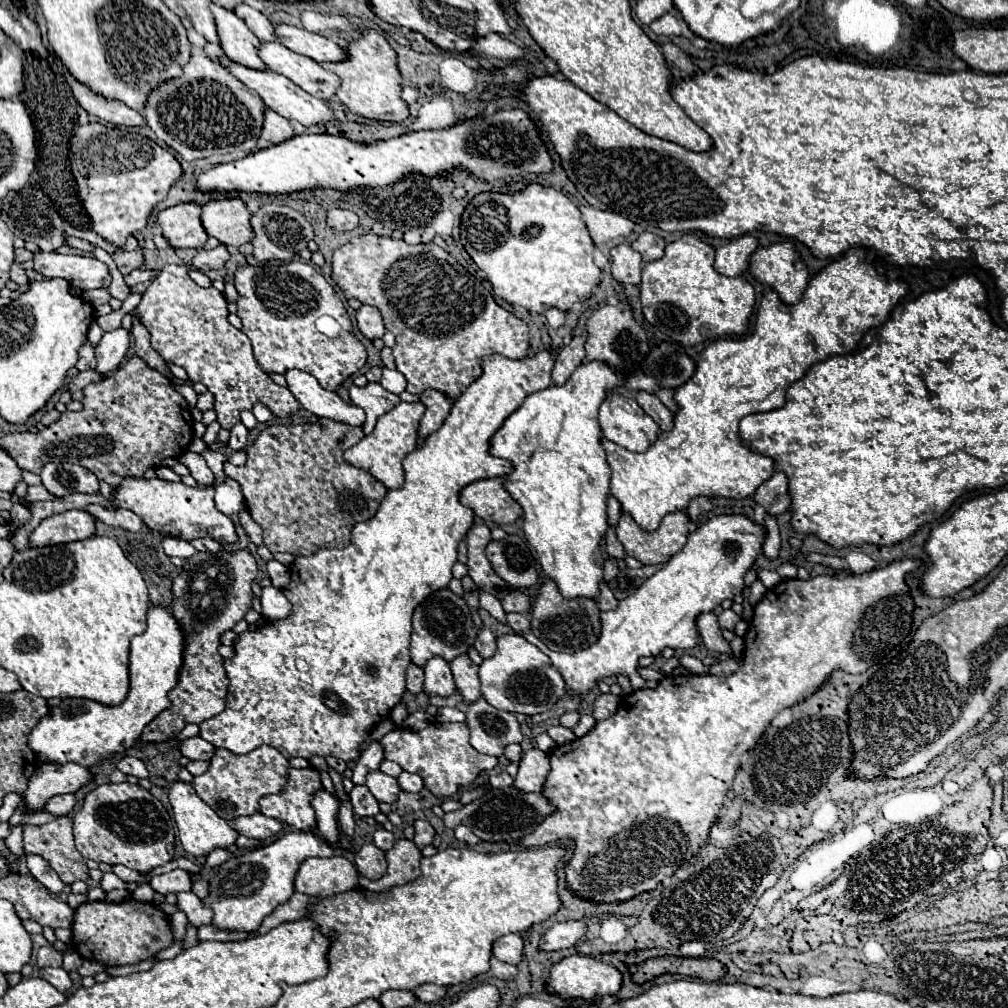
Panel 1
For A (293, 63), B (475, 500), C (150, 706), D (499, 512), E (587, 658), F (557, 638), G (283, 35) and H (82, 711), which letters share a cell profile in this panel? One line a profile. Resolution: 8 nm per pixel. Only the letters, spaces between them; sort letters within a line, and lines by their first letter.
A
B D
C H
E
F
G

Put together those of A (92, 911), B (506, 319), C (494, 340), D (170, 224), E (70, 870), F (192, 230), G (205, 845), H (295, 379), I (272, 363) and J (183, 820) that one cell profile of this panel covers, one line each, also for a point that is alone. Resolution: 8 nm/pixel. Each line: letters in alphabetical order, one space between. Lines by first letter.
A
B C
D F
E
G J
H
I

